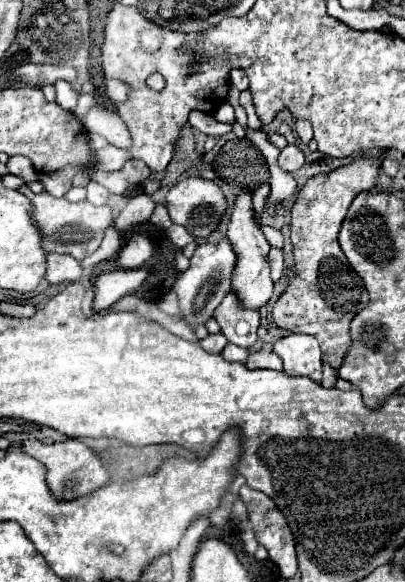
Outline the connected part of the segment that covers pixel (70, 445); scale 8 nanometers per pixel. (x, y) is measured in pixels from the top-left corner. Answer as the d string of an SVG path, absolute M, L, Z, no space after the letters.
M28 438L28 440L24 440L24 450L48 468L46 480L48 480L48 486L50 486L52 494L58 500L74 500L82 494L88 494L88 492L104 486L110 480L110 472L106 470L106 466L102 466L102 460L98 458L98 454L80 440L68 438L64 442L44 444L42 440Z

